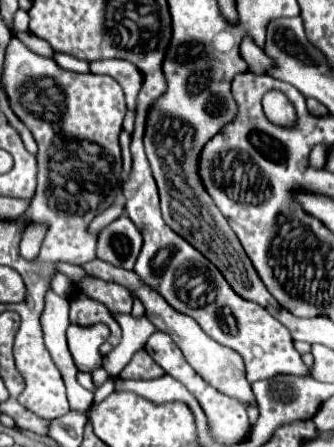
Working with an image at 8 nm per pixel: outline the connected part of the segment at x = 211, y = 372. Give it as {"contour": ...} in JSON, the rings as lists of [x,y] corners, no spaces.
{"contour":[[[89,261],[87,265],[83,265],[83,269],[97,277],[97,279],[103,279],[103,281],[115,281],[115,283],[121,283],[123,287],[127,287],[131,293],[135,293],[143,305],[145,305],[145,315],[149,317],[149,321],[155,323],[155,327],[167,335],[173,337],[173,341],[177,343],[177,347],[183,351],[183,355],[187,355],[187,363],[191,363],[191,367],[209,383],[213,385],[215,389],[219,389],[221,393],[229,395],[229,397],[235,397],[239,399],[243,405],[247,403],[255,403],[255,397],[251,393],[251,385],[249,381],[245,379],[245,365],[243,365],[243,359],[239,357],[239,353],[231,351],[229,347],[223,347],[219,343],[215,343],[211,337],[207,337],[201,327],[197,325],[195,319],[175,311],[163,297],[159,297],[157,291],[153,291],[151,287],[143,285],[141,279],[133,273],[133,271],[127,271],[127,269],[119,269],[119,267],[113,267],[113,265],[107,265],[105,261]]]}

